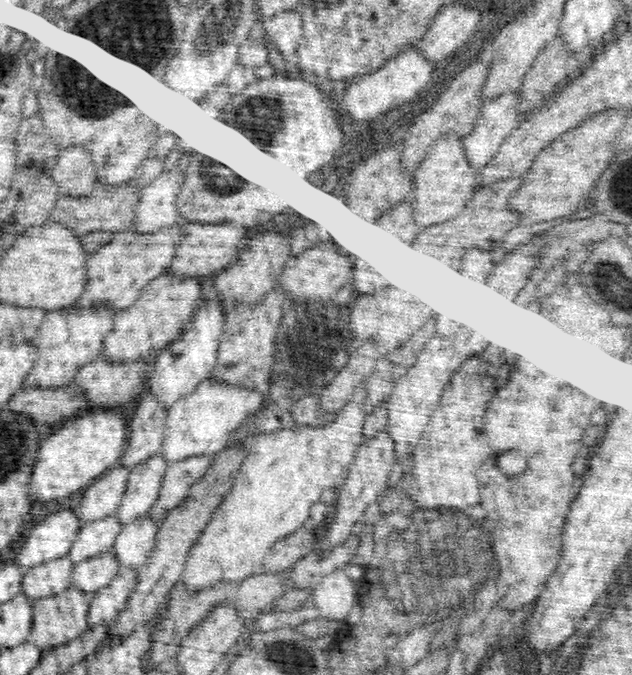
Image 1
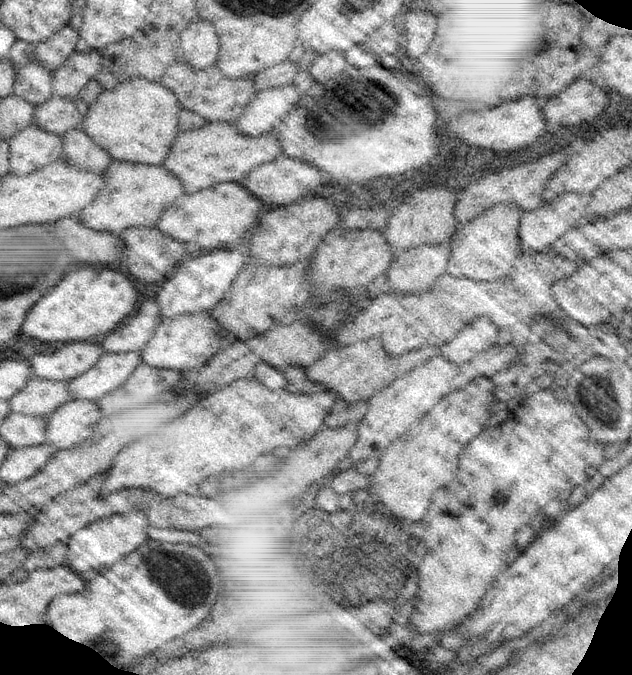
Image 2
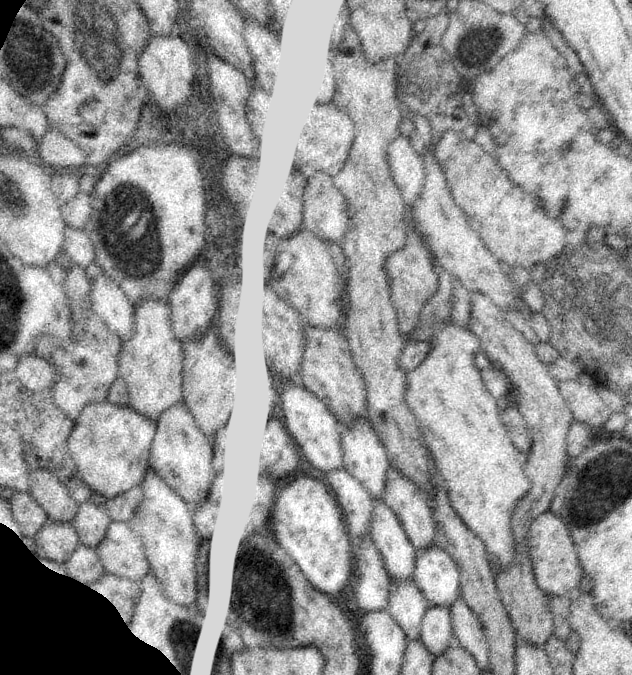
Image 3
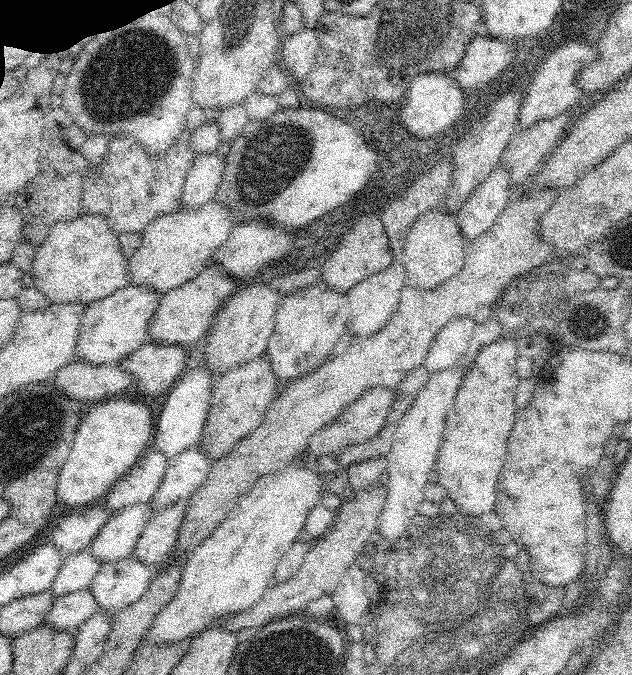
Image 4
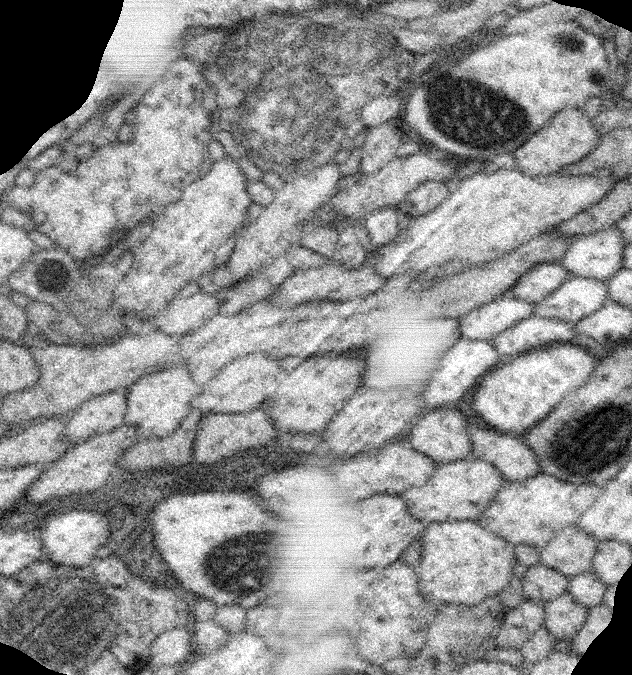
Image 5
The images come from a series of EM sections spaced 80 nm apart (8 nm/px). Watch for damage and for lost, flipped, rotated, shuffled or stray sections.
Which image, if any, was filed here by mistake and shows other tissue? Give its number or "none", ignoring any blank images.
none

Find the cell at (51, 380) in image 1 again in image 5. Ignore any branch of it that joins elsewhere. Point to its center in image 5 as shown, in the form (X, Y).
(455, 491)

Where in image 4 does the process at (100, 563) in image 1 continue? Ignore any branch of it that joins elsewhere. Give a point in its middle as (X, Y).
(71, 611)

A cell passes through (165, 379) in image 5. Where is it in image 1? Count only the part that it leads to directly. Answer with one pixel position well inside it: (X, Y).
(445, 180)

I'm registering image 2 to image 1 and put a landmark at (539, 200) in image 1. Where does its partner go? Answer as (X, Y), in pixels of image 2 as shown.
(571, 297)

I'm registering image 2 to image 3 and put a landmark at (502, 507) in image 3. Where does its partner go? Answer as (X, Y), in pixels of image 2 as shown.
(139, 482)

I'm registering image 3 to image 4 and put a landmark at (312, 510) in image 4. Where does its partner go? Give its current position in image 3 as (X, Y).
(475, 383)

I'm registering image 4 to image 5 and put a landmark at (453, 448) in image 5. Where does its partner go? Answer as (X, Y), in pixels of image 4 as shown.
(149, 355)

